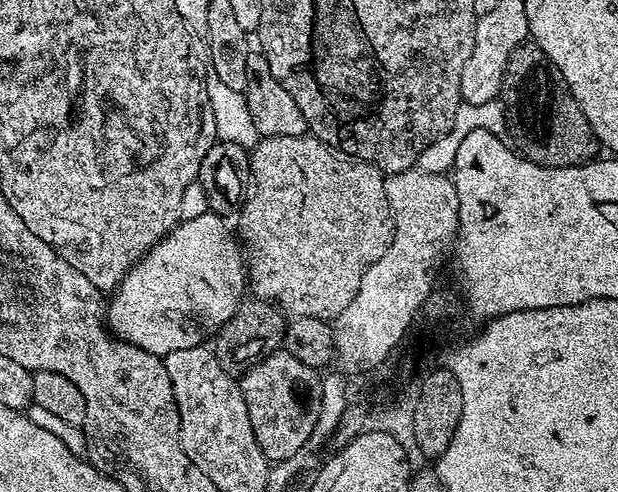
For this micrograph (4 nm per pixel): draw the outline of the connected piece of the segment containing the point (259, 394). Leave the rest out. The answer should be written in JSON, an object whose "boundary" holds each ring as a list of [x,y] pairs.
{"boundary":[[[281,349],[271,351],[262,361],[255,363],[249,371],[239,376],[238,382],[242,397],[246,401],[246,413],[250,413],[250,429],[254,431],[254,441],[258,441],[258,449],[262,449],[262,453],[272,463],[280,463],[283,459],[301,454],[308,439],[313,438],[314,425],[318,421],[321,372],[310,365],[302,365],[298,357]]]}

